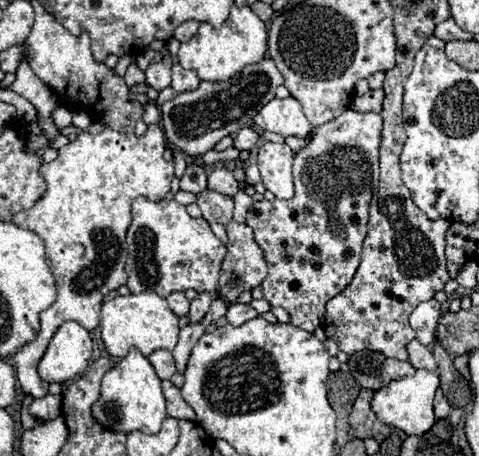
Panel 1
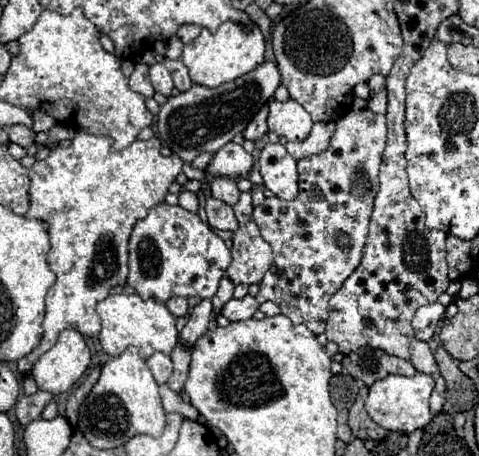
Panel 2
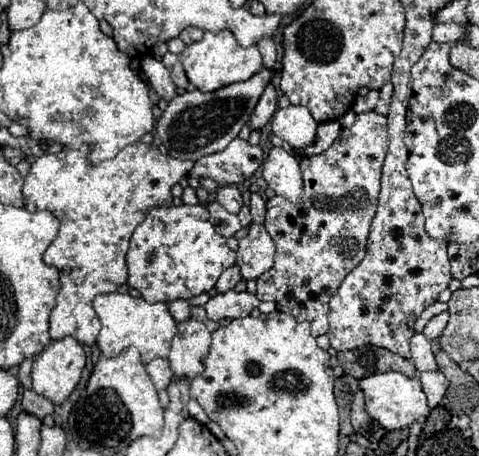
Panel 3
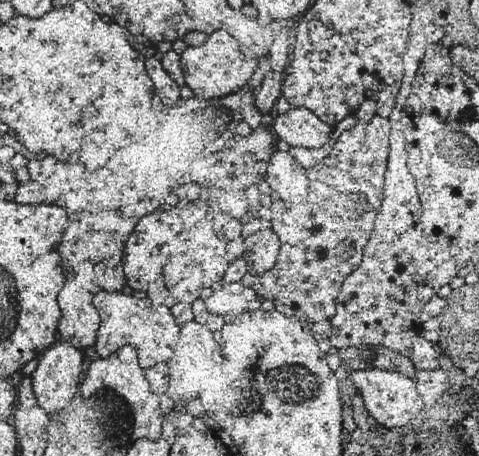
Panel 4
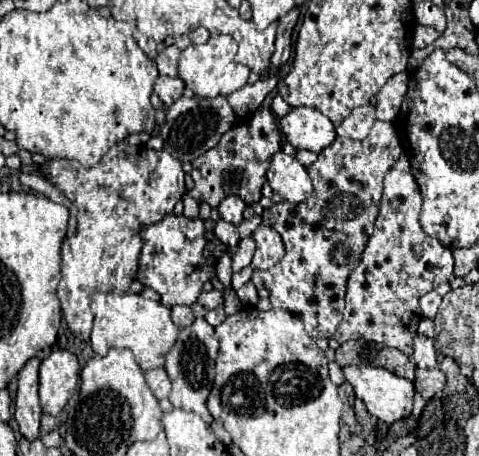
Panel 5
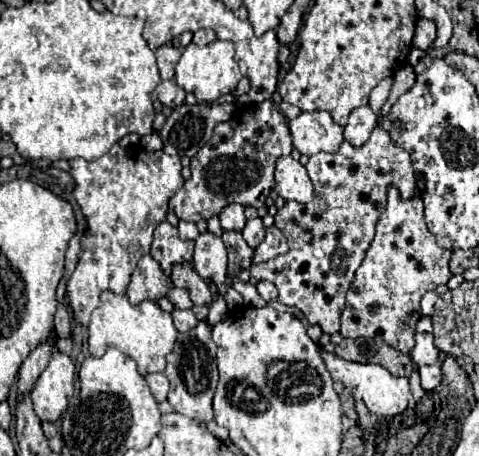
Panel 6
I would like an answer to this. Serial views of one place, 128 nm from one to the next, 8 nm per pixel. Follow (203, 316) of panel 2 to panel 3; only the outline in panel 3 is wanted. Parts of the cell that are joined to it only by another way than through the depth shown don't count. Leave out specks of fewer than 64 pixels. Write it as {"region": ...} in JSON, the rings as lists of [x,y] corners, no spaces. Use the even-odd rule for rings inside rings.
{"region":[[[194,318],[178,324],[178,334],[172,340],[172,350],[168,356],[174,380],[194,380],[204,372],[202,358],[210,350],[210,330],[204,322]]]}

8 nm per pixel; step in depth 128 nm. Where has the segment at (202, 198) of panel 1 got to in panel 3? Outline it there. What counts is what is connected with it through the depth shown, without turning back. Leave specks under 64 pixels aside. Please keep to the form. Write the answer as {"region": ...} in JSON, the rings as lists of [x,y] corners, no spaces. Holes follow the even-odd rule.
{"region":[[[210,202],[208,210],[210,210],[210,220],[212,220],[212,224],[214,224],[214,228],[216,228],[216,232],[220,236],[230,238],[230,236],[234,236],[242,228],[238,216],[226,212],[218,202]]]}

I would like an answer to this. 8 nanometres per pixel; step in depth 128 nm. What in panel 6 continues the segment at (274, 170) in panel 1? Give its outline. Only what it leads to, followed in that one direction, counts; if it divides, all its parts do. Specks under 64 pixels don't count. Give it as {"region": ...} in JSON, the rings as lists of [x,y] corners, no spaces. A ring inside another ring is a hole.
{"region":[[[282,156],[276,162],[276,192],[284,200],[308,202],[314,198],[314,186],[306,168],[292,156]]]}

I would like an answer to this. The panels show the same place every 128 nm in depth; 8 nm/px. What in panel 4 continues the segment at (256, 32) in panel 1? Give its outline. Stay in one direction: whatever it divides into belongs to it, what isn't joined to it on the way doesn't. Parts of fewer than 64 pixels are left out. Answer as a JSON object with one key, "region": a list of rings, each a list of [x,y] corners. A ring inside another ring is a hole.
{"region":[[[216,30],[208,34],[208,40],[202,46],[188,46],[182,52],[184,82],[194,90],[196,96],[202,98],[218,98],[230,92],[240,92],[254,68],[256,60],[244,58],[238,52],[238,42],[226,30]]]}

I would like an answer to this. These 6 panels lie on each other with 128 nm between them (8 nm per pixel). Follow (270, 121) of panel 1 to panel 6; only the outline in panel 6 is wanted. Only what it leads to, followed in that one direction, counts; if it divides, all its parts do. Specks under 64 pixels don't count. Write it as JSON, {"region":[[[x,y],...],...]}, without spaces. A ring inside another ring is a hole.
{"region":[[[302,112],[298,118],[290,120],[288,126],[294,148],[304,156],[318,152],[334,154],[344,142],[342,126],[338,126],[328,112]]]}

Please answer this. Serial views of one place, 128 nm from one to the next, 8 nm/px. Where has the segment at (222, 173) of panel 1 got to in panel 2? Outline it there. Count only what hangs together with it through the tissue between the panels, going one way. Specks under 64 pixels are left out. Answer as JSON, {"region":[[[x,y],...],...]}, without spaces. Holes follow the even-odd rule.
{"region":[[[214,178],[212,182],[212,196],[234,206],[238,202],[238,196],[240,196],[240,190],[236,186],[234,180],[224,180],[224,178]]]}

